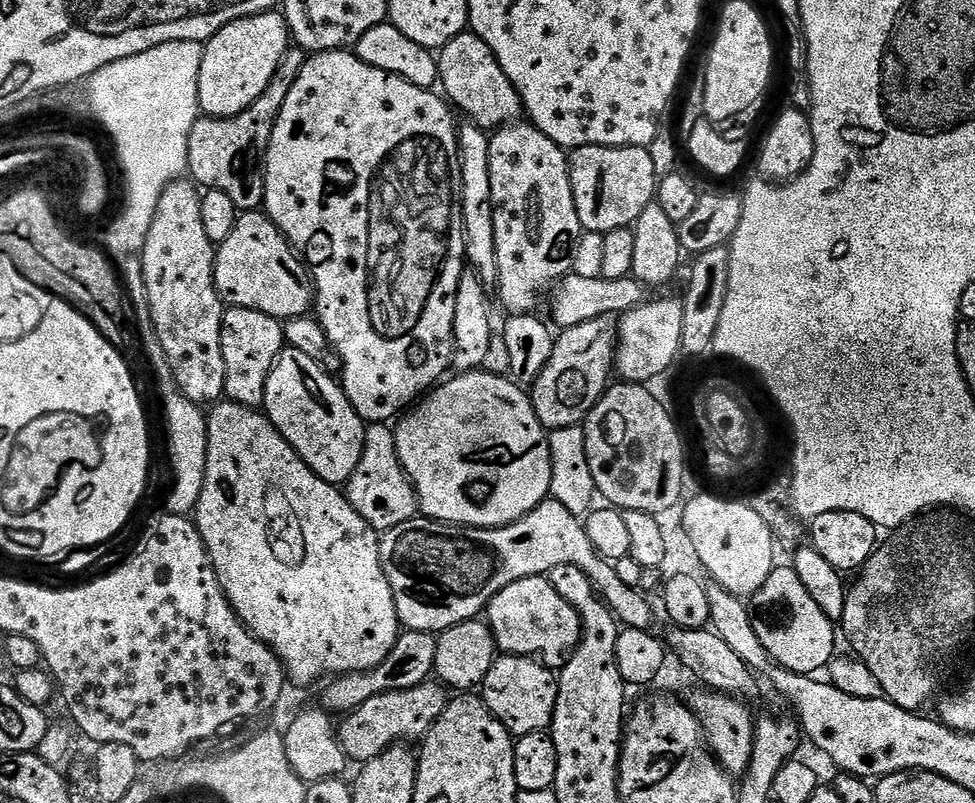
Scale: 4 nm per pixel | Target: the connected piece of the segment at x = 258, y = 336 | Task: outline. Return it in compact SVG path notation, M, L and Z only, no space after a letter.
M228 308L222 318L220 341L226 366L224 396L231 403L240 404L243 408L259 409L264 402L266 378L270 374L272 363L286 347L284 324L258 310Z

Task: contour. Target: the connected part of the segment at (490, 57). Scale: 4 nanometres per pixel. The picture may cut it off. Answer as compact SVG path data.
M459 32L450 42L446 42L443 48L439 49L438 63L438 84L441 89L444 87L443 95L457 109L460 107L471 123L485 130L495 130L521 119L522 105L518 90L514 90L510 78L506 78L506 70L502 70L490 46L486 46L486 42L482 42L482 38L475 32Z

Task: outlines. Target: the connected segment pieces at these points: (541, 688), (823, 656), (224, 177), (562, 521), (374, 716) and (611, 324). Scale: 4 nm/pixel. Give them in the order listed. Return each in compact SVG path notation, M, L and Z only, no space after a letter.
M500 654L486 674L482 699L513 737L548 732L552 727L554 706L558 702L558 676L553 669L533 657Z
M773 567L770 578L762 582L762 590L750 598L754 632L774 665L798 675L812 676L819 668L827 669L837 655L836 632L832 629L835 627L811 598L794 568L780 567Z
M289 47L282 62L278 62L278 70L274 70L274 78L270 78L270 86L266 86L264 93L245 112L237 116L201 115L194 122L187 144L188 172L201 189L222 190L240 212L254 212L263 205L263 163L268 155L268 143L305 59L303 48Z
M554 499L541 500L523 513L513 524L501 528L466 528L459 524L444 524L440 520L417 518L402 522L380 536L380 561L394 594L394 606L401 625L410 632L439 634L450 626L477 619L488 603L506 586L531 576L547 576L558 566L578 566L600 594L600 599L612 609L624 628L649 630L652 625L652 604L645 593L627 584L615 563L598 554L586 534L581 517L575 516Z
M439 682L419 684L410 690L398 690L378 694L370 698L362 706L358 706L352 712L339 721L338 735L340 745L349 761L363 766L368 761L378 758L388 748L397 747L401 742L419 741L427 736L428 731L434 726L434 722L442 714L444 707L448 705L450 692L445 685Z
M599 316L590 322L582 322L573 328L565 328L555 337L550 354L550 362L542 366L542 374L530 386L531 400L534 413L542 426L547 430L562 427L574 427L583 425L588 411L591 410L609 387L608 375L613 375L614 361L616 359L616 345L614 337L618 332L618 320L616 316Z

